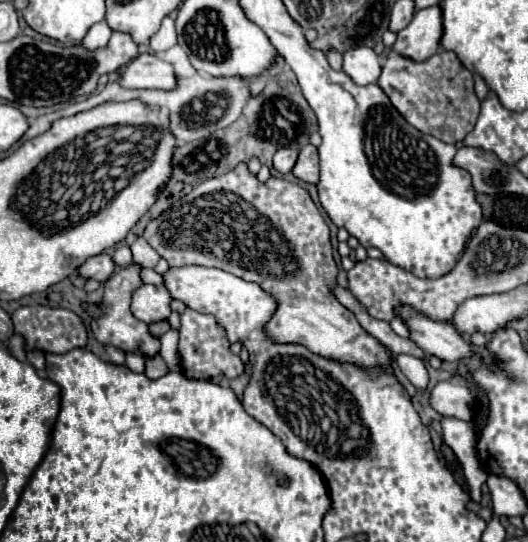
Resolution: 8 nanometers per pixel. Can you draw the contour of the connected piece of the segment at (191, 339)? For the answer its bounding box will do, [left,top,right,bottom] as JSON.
[178,307,244,379]

